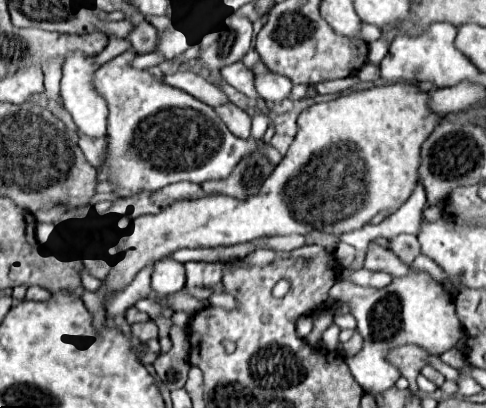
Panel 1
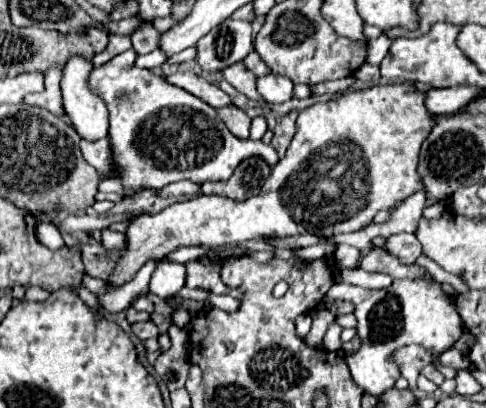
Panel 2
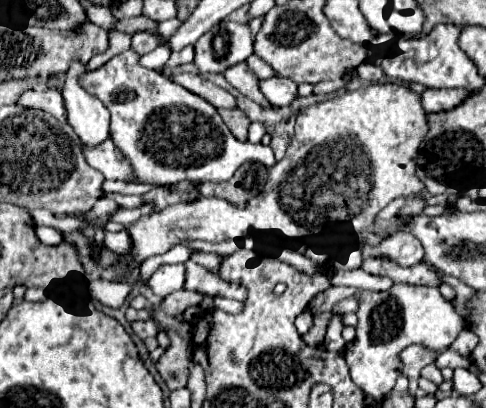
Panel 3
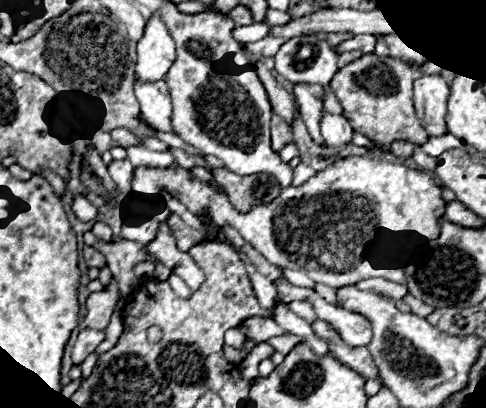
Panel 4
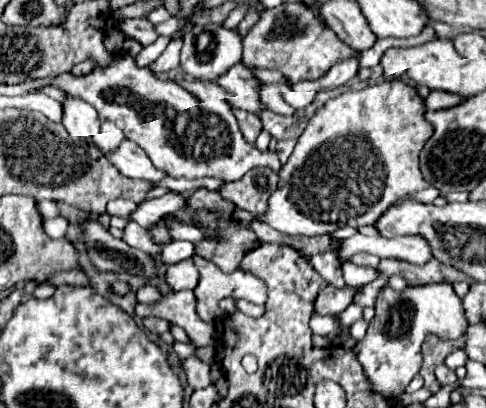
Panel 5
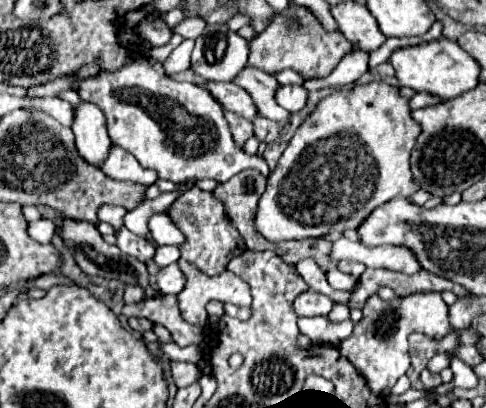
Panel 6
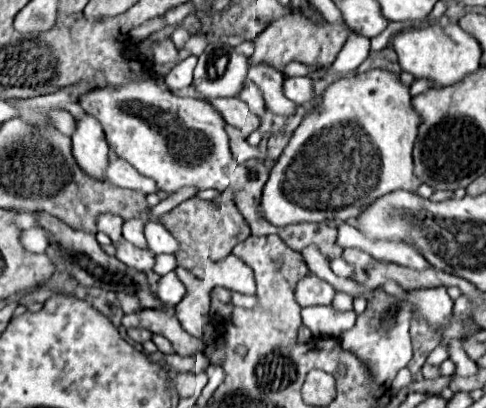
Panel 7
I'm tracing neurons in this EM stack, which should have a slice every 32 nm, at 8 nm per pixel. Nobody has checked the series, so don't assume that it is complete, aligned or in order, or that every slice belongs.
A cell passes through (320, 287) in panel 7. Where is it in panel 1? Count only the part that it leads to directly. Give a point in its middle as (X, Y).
(414, 310)

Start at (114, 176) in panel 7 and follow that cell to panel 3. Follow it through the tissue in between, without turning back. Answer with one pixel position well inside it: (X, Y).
(114, 166)

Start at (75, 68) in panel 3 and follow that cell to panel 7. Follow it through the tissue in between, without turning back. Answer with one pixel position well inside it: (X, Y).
(89, 147)

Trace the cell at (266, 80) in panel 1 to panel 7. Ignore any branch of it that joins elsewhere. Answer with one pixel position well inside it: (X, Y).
(302, 90)

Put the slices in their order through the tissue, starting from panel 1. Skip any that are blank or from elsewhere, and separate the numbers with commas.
1, 2, 3, 4, 5, 6, 7

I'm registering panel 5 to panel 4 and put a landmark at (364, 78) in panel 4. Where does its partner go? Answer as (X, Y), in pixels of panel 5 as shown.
(272, 32)

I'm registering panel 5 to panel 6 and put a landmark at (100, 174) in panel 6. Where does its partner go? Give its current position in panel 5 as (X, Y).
(114, 169)

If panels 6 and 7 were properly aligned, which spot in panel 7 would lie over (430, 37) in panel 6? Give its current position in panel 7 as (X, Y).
(431, 18)

